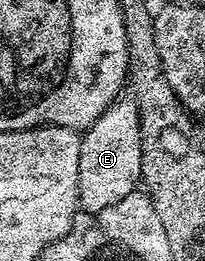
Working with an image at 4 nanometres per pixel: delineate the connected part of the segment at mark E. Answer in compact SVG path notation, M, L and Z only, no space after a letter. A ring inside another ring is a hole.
M122 96L108 106L81 134L79 148L80 209L87 214L103 212L111 204L119 204L123 196L131 196L141 182L141 129L139 108L132 96Z

